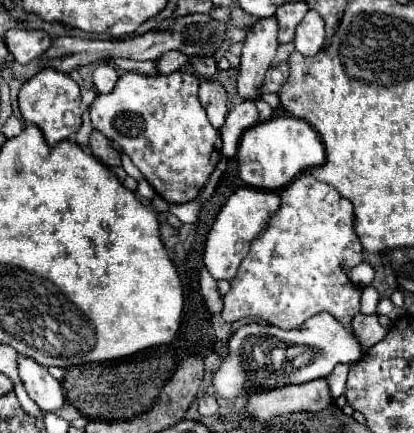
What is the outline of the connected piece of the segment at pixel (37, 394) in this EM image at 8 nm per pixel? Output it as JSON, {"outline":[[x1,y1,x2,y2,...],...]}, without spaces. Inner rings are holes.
{"outline":[[19,356,17,360,19,378,29,394,29,398,39,404,41,410,53,412,63,406,65,396,61,390,61,384,47,372,45,366,39,366,35,360]]}

